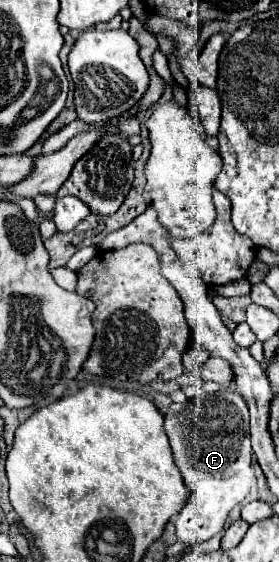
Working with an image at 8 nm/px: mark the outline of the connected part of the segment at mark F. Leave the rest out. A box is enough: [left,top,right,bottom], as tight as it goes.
[164,388,254,546]

